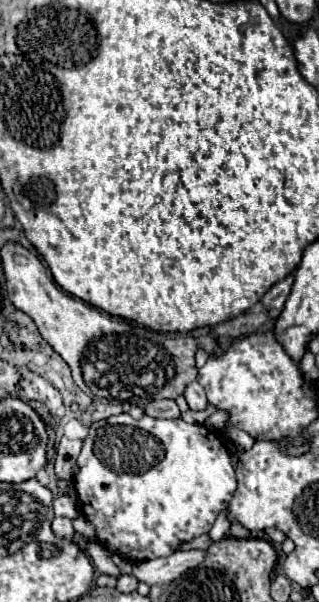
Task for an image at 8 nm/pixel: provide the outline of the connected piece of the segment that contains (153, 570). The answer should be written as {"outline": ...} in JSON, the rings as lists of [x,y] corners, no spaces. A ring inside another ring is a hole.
{"outline":[[[189,550],[189,552],[173,552],[165,558],[153,558],[153,560],[141,560],[133,564],[133,574],[139,582],[145,582],[149,586],[155,584],[169,584],[177,580],[185,570],[195,568],[205,558],[203,550]]]}

